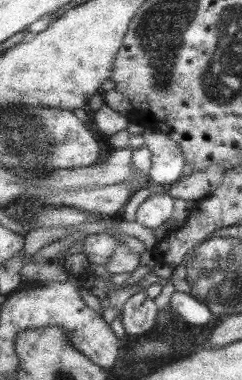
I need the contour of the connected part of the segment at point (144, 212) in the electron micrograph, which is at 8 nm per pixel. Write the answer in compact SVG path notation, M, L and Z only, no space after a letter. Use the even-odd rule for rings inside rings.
M155 194L140 206L136 221L150 229L166 224L175 211L176 199L171 194Z

